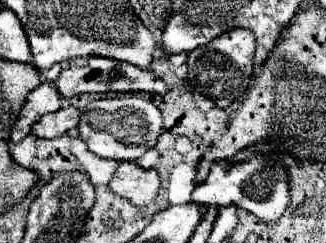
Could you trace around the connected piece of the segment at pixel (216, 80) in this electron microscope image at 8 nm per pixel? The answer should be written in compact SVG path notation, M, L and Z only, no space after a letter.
M235 28L227 34L217 36L211 44L199 46L197 50L189 52L189 84L201 96L213 100L219 108L229 108L231 102L243 100L249 90L249 82L253 76L253 56L255 56L255 36L251 30Z

